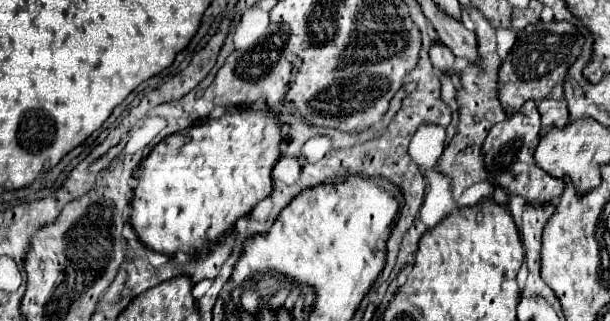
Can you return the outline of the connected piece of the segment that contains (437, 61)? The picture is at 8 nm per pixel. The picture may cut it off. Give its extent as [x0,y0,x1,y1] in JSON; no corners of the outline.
[429,41,455,75]

